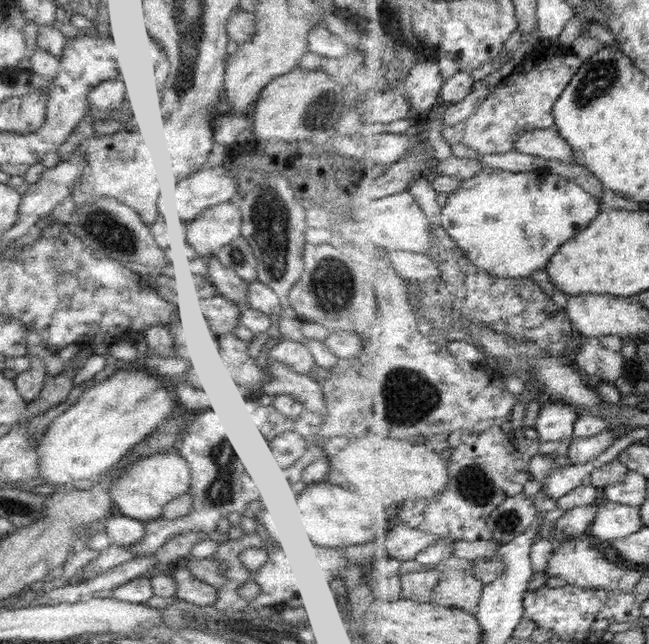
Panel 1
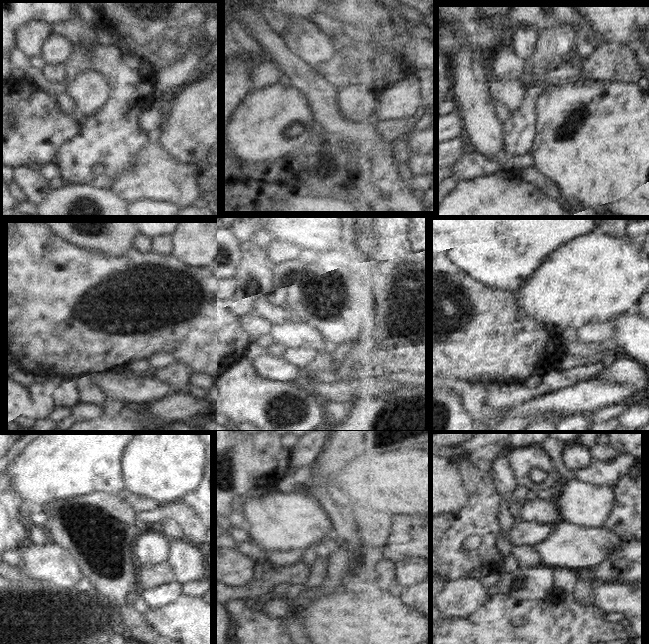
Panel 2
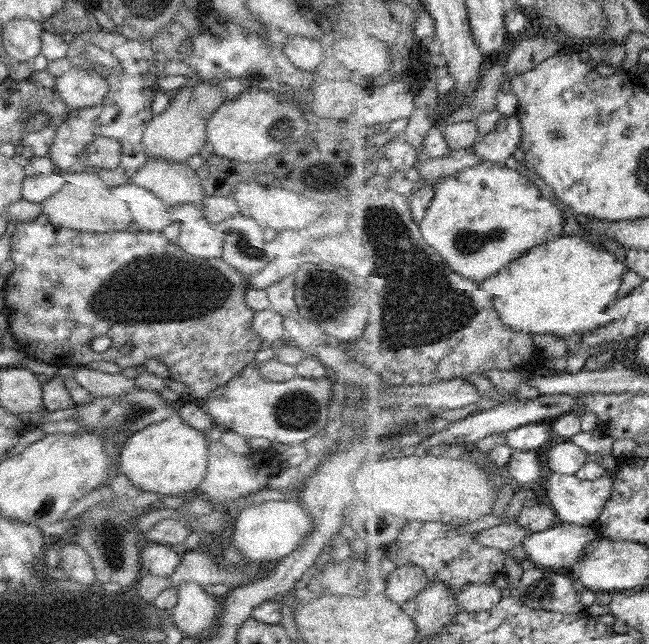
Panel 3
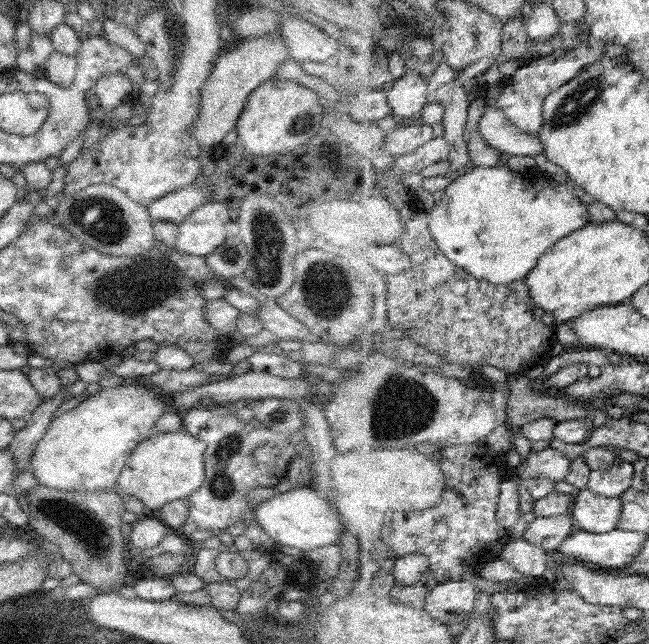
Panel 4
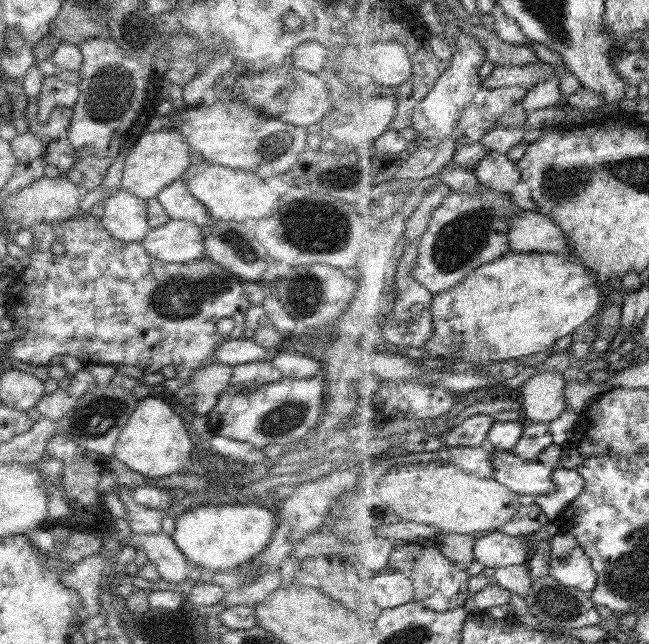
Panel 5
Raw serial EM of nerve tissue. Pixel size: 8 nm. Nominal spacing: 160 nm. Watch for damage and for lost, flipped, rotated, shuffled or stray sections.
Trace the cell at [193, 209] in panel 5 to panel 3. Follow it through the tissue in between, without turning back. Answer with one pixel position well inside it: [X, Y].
[173, 184]

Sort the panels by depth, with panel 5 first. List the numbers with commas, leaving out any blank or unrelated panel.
5, 3, 2, 4, 1

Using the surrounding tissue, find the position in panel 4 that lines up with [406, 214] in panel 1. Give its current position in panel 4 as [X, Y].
[404, 215]

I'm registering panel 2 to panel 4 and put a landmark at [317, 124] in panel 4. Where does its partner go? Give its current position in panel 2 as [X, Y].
[316, 123]

